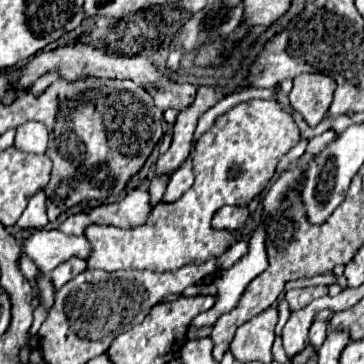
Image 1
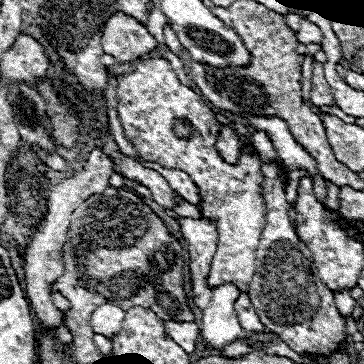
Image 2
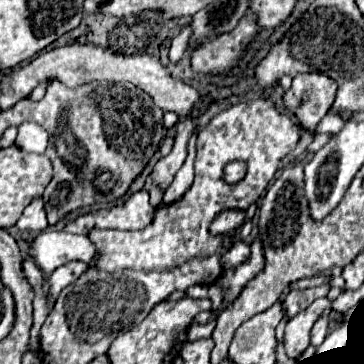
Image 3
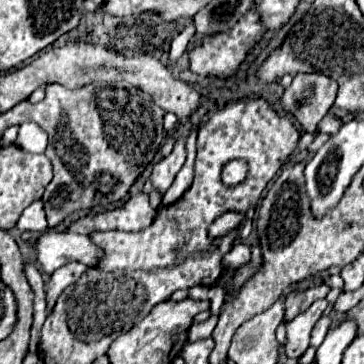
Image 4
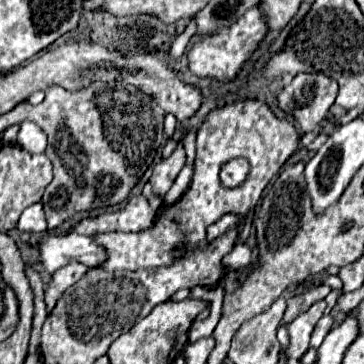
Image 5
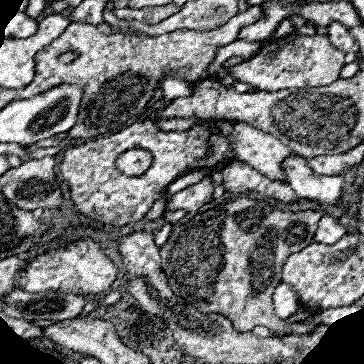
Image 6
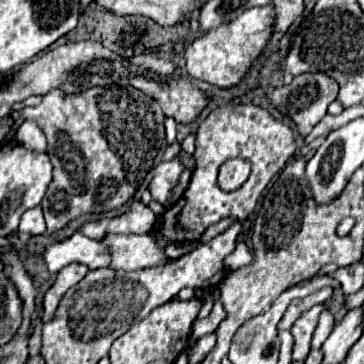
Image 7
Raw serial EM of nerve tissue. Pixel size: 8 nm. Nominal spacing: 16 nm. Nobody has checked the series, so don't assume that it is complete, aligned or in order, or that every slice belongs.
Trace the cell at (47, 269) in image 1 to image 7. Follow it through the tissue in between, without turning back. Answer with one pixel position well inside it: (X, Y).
(78, 250)

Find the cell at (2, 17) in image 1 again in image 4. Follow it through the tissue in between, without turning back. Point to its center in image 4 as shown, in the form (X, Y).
(1, 15)

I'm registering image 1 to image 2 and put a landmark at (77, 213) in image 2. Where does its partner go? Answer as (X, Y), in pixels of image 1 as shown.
(130, 86)

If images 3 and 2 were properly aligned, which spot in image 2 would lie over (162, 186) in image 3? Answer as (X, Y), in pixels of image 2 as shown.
(182, 202)

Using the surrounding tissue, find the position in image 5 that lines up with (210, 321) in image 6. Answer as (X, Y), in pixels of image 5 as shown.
(83, 80)

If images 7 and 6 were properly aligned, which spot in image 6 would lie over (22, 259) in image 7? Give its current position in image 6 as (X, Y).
(358, 204)

